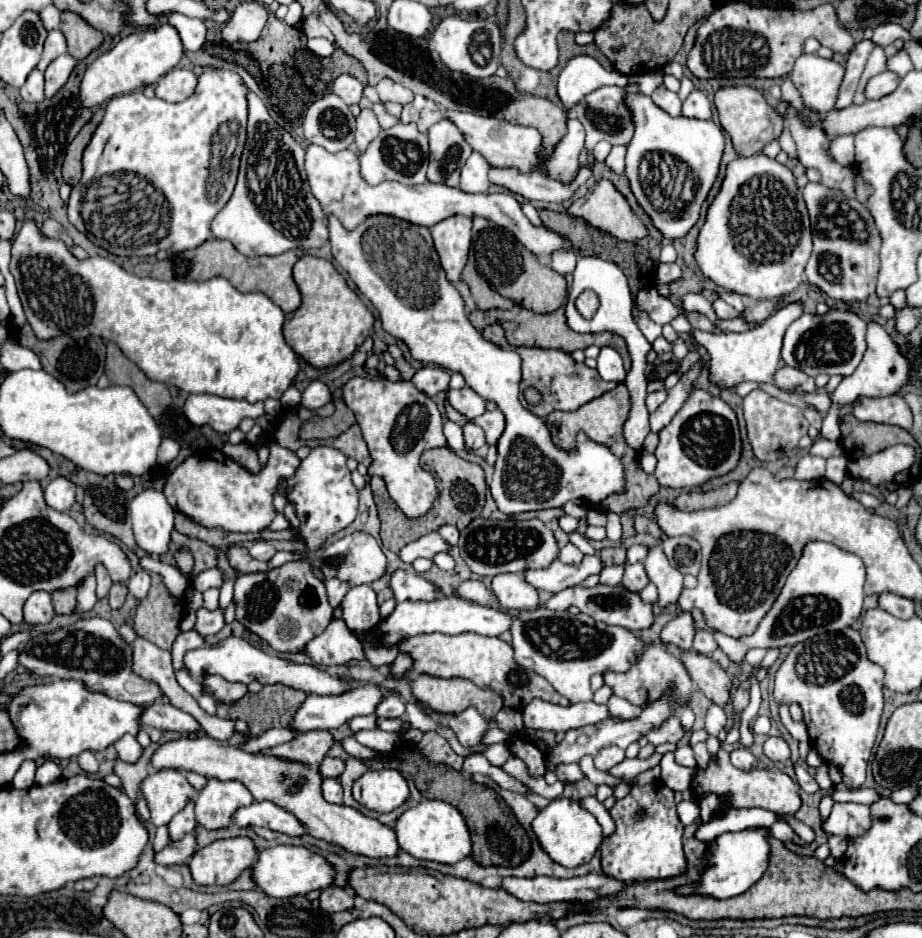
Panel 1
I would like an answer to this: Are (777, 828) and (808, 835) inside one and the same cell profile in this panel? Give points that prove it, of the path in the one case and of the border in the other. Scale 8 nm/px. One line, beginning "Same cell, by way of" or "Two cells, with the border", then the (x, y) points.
Two cells, with the border (781, 817), (796, 832), (796, 835), (798, 835), (800, 839), (807, 841), (809, 844)

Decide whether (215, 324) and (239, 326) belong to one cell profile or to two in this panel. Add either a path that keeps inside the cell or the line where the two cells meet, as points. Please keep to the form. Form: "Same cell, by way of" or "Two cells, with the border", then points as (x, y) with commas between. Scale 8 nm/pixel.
Same cell, by way of (227, 320)

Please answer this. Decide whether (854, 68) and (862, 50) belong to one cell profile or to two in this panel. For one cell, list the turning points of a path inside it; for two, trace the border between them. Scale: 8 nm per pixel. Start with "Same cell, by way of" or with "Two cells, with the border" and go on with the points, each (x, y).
Same cell, by way of (861, 59)

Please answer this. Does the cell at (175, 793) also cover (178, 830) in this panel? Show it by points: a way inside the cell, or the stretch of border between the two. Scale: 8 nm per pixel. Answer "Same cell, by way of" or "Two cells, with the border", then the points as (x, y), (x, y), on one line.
Two cells, with the border (168, 826), (168, 823), (170, 823), (170, 821), (180, 811), (182, 811), (182, 809), (184, 809), (186, 803), (191, 798), (194, 798)

